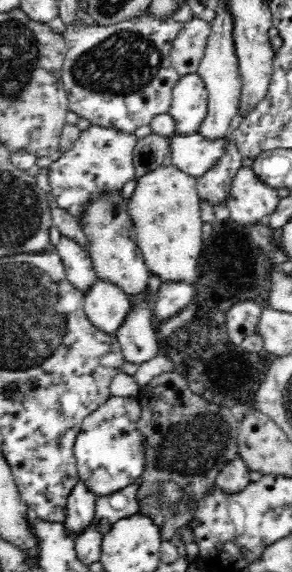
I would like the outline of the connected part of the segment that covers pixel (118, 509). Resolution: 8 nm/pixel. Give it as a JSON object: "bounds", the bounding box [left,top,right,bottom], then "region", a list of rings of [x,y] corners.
{"bounds":[92,482,140,535],"region":[[[136,482],[112,495],[97,497],[92,522],[95,529],[105,535],[110,530],[111,524],[115,524],[117,520],[138,514],[140,509],[139,489],[140,485]]]}

